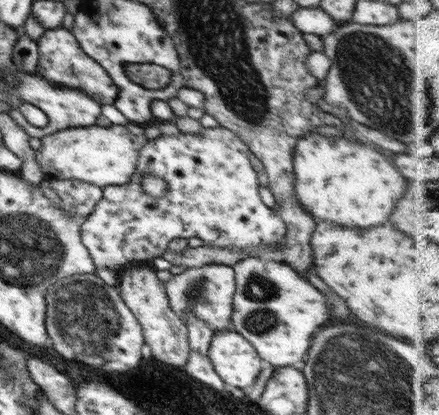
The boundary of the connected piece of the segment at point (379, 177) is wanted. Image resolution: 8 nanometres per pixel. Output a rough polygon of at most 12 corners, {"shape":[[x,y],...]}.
{"shape":[[311,131],[294,190],[318,222],[389,220],[408,180],[380,152]]}

